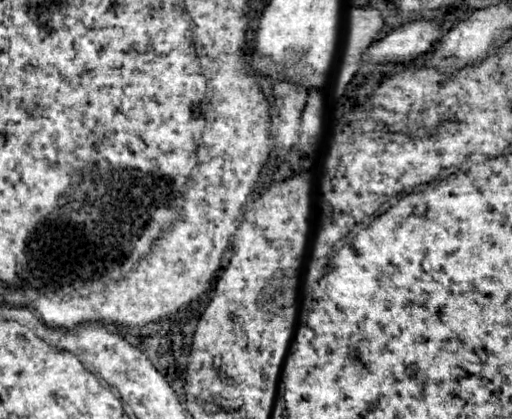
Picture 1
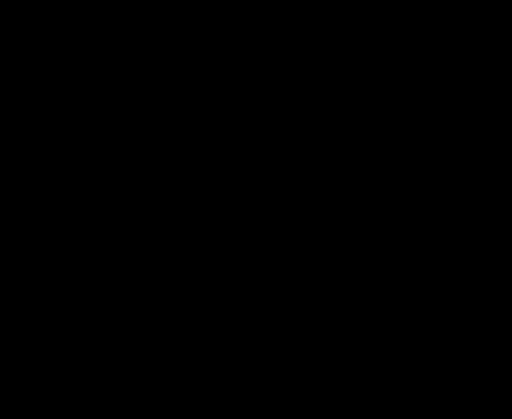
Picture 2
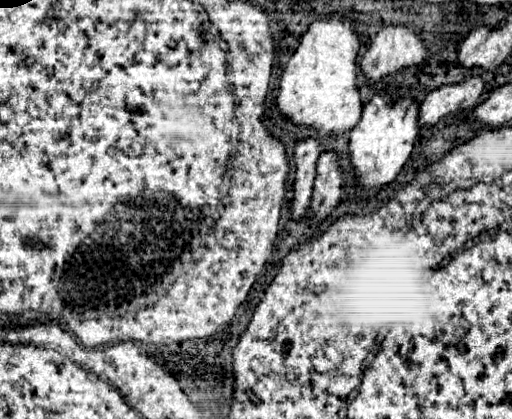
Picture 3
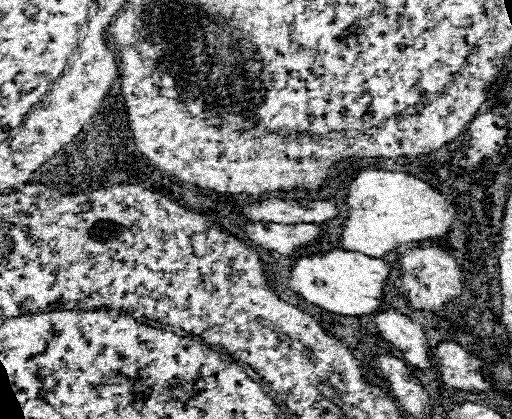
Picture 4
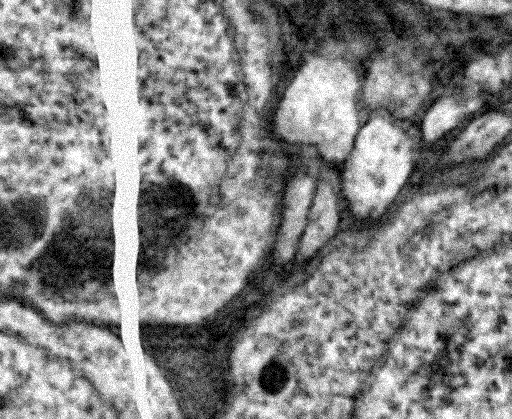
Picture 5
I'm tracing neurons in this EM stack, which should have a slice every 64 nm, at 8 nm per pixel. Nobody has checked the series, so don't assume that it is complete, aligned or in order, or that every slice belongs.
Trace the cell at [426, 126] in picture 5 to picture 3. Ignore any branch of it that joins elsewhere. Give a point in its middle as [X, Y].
[447, 100]

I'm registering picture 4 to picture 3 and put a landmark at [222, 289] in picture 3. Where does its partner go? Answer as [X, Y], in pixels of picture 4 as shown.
[185, 157]

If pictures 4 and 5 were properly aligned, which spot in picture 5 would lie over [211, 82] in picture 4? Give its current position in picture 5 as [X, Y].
[156, 237]

